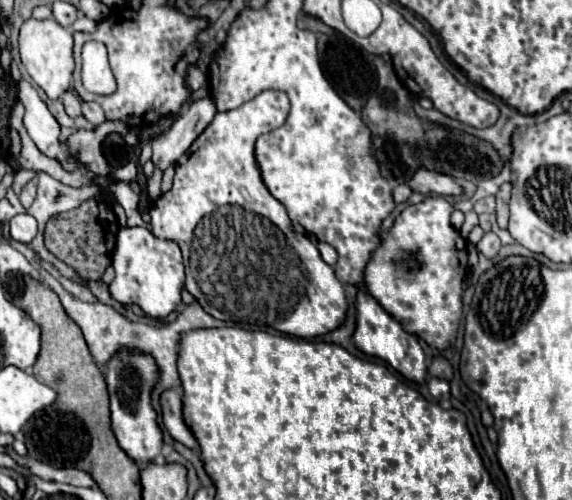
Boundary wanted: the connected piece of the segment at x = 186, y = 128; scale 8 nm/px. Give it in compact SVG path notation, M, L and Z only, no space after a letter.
M210 96L194 100L178 120L156 140L152 140L152 162L162 172L176 164L176 160L190 148L190 144L202 134L202 130L216 116L216 104Z

